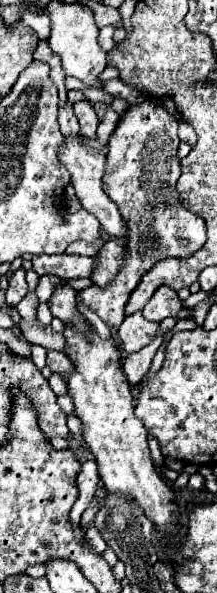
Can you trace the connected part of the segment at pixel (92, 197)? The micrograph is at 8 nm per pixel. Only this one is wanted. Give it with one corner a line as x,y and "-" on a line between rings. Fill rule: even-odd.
66,138
64,142
64,150
60,152
60,160
64,162
64,166
70,170
72,174
72,186
76,190
76,196
82,204
82,208
86,208
88,212
92,212
94,216
98,216
100,224
102,224
102,230
116,238
116,240
126,240
128,238
128,224
124,224
116,204
110,200
110,196
106,194
104,190
104,168
106,168
106,154
100,152
100,150
92,150
88,146
82,146
80,138
72,140
72,138

